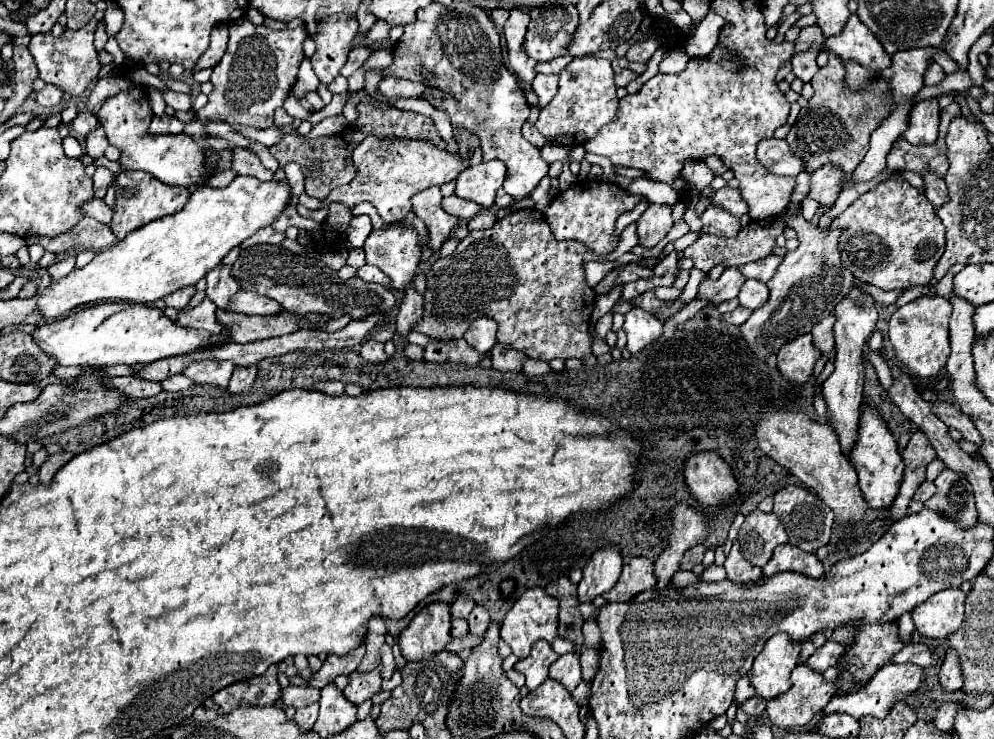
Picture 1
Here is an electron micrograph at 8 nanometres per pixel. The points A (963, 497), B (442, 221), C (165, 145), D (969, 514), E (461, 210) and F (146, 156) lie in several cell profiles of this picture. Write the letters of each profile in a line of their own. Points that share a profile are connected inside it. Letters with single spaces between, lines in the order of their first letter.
A D
B
C F
E

